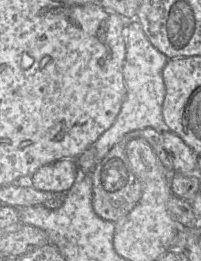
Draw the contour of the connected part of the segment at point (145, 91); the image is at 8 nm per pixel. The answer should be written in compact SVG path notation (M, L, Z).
M136 19L127 21L125 26L126 54L123 67L126 96L112 126L103 132L93 144L96 164L129 132L149 127L165 130L162 114L165 85L162 74L169 59L150 43Z

